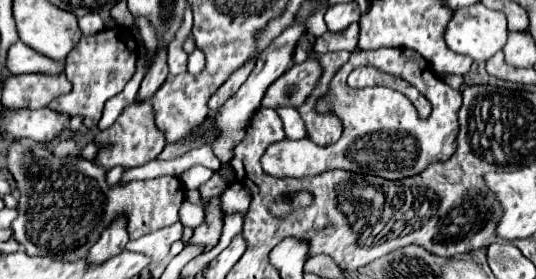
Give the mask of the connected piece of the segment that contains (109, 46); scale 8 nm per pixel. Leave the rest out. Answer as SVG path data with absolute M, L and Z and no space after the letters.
M107 28L99 34L83 36L65 60L65 70L71 70L73 90L67 96L55 98L49 108L57 112L67 112L69 116L83 116L85 126L95 128L103 114L105 102L119 94L135 74L135 56L135 36L131 36L131 32L123 28Z

